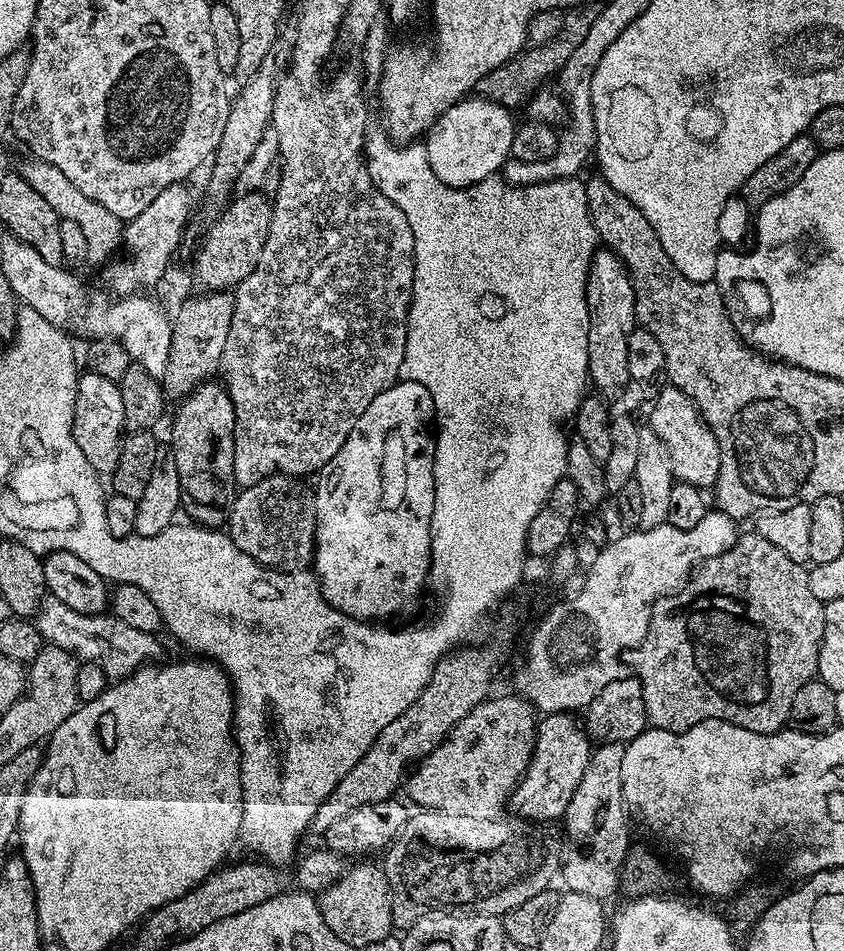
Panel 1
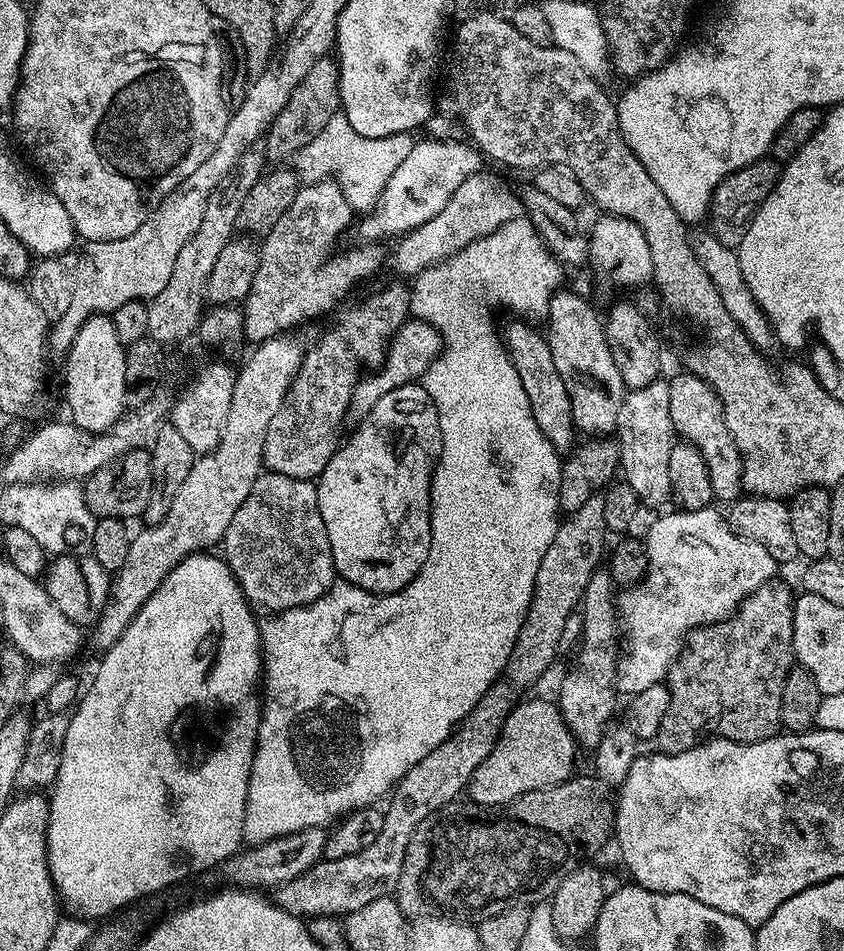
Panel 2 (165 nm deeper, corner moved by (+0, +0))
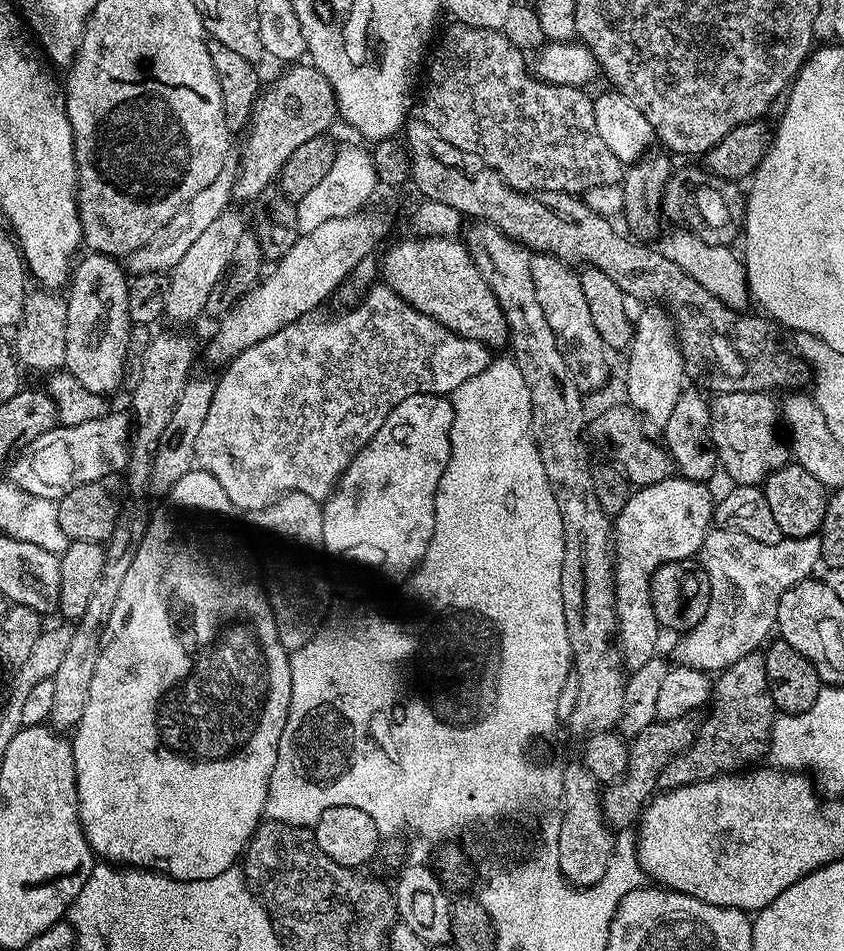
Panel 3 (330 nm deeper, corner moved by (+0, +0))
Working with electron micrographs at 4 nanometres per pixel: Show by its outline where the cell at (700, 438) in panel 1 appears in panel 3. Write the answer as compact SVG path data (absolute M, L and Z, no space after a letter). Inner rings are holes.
M721 392L711 401L710 430L712 431L712 444L716 447L716 459L719 467L732 479L733 485L763 485L770 473L789 463L790 445L782 435L780 404L777 401L772 401L772 398L766 392Z

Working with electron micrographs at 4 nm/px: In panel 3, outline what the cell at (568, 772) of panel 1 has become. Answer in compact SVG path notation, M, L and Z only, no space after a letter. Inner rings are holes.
M679 474L662 482L637 487L614 517L614 567L612 583L616 590L618 647L625 669L650 662L658 655L662 629L650 598L652 575L664 564L690 560L699 553L706 534L714 524L714 496L707 483L687 480Z

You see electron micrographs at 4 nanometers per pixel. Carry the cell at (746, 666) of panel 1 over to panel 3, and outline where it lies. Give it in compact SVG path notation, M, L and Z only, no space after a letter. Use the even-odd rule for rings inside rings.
M759 651L746 654L734 666L725 668L723 672L715 677L712 690L710 709L712 713L701 723L699 732L696 733L696 740L684 752L680 752L662 770L659 787L667 790L670 788L681 788L694 782L712 780L716 776L725 774L736 774L749 766L756 766L760 760L769 755L772 742L772 721L778 715L778 709L772 702L772 696L768 693L768 679L766 678L766 666L764 657Z

